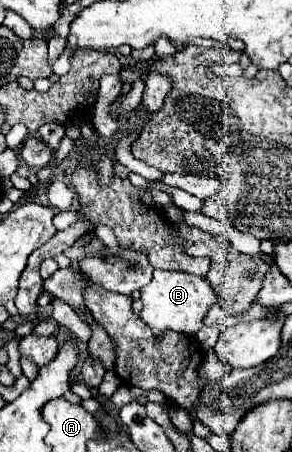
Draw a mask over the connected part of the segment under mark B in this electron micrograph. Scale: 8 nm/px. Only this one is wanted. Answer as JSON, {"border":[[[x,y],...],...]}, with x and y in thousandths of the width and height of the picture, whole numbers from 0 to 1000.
{"border":[[[531,597],[524,619],[483,637],[483,708],[524,730],[524,739],[558,739],[565,730],[599,730],[620,739],[675,739],[695,721],[695,704],[709,686],[736,673],[743,650],[723,624],[695,611],[592,602],[592,597]]]}

